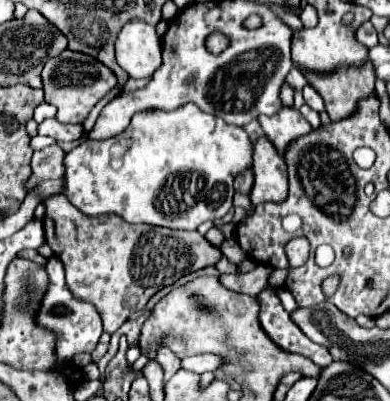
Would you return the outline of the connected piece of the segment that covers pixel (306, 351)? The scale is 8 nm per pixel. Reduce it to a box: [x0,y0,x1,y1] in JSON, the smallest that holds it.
[257,286,333,366]

